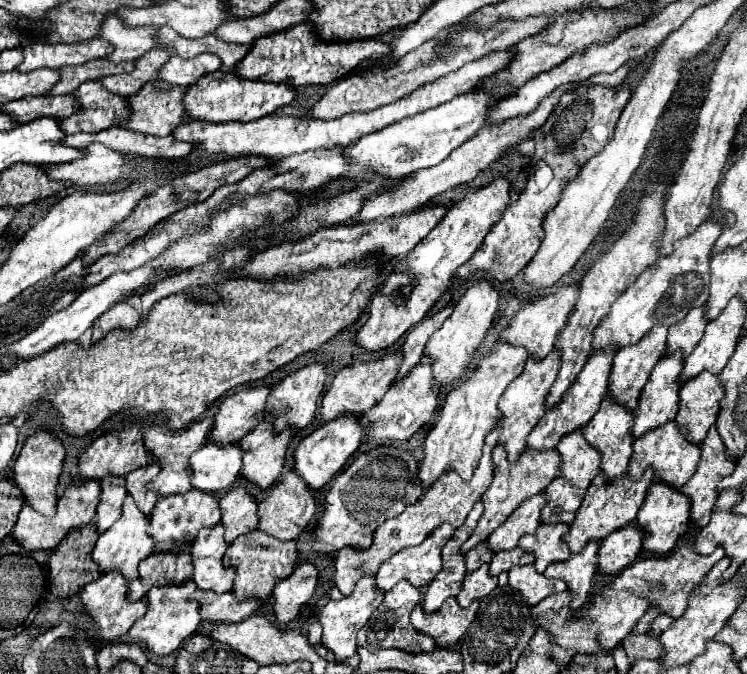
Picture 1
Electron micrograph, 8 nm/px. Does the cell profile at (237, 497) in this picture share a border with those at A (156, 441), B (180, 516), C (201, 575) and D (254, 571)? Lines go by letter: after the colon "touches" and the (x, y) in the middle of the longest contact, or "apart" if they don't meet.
A: apart
B: touches (219, 509)
C: touches (224, 532)
D: touches (242, 534)

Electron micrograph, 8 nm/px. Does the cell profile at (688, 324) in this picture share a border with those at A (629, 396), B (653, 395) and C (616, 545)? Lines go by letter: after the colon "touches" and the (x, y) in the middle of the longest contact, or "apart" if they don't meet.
A: touches (666, 341)
B: touches (678, 350)
C: apart

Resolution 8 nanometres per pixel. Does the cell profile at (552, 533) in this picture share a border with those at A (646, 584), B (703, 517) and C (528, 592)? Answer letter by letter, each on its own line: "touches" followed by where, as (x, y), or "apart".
A: apart
B: apart
C: touches (537, 569)

